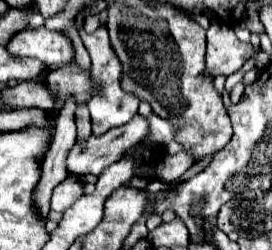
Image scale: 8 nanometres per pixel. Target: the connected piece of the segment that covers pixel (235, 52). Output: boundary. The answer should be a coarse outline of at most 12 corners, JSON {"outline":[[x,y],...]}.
{"outline":[[213,19],[207,30],[211,78],[237,72],[253,54],[232,26]]}

